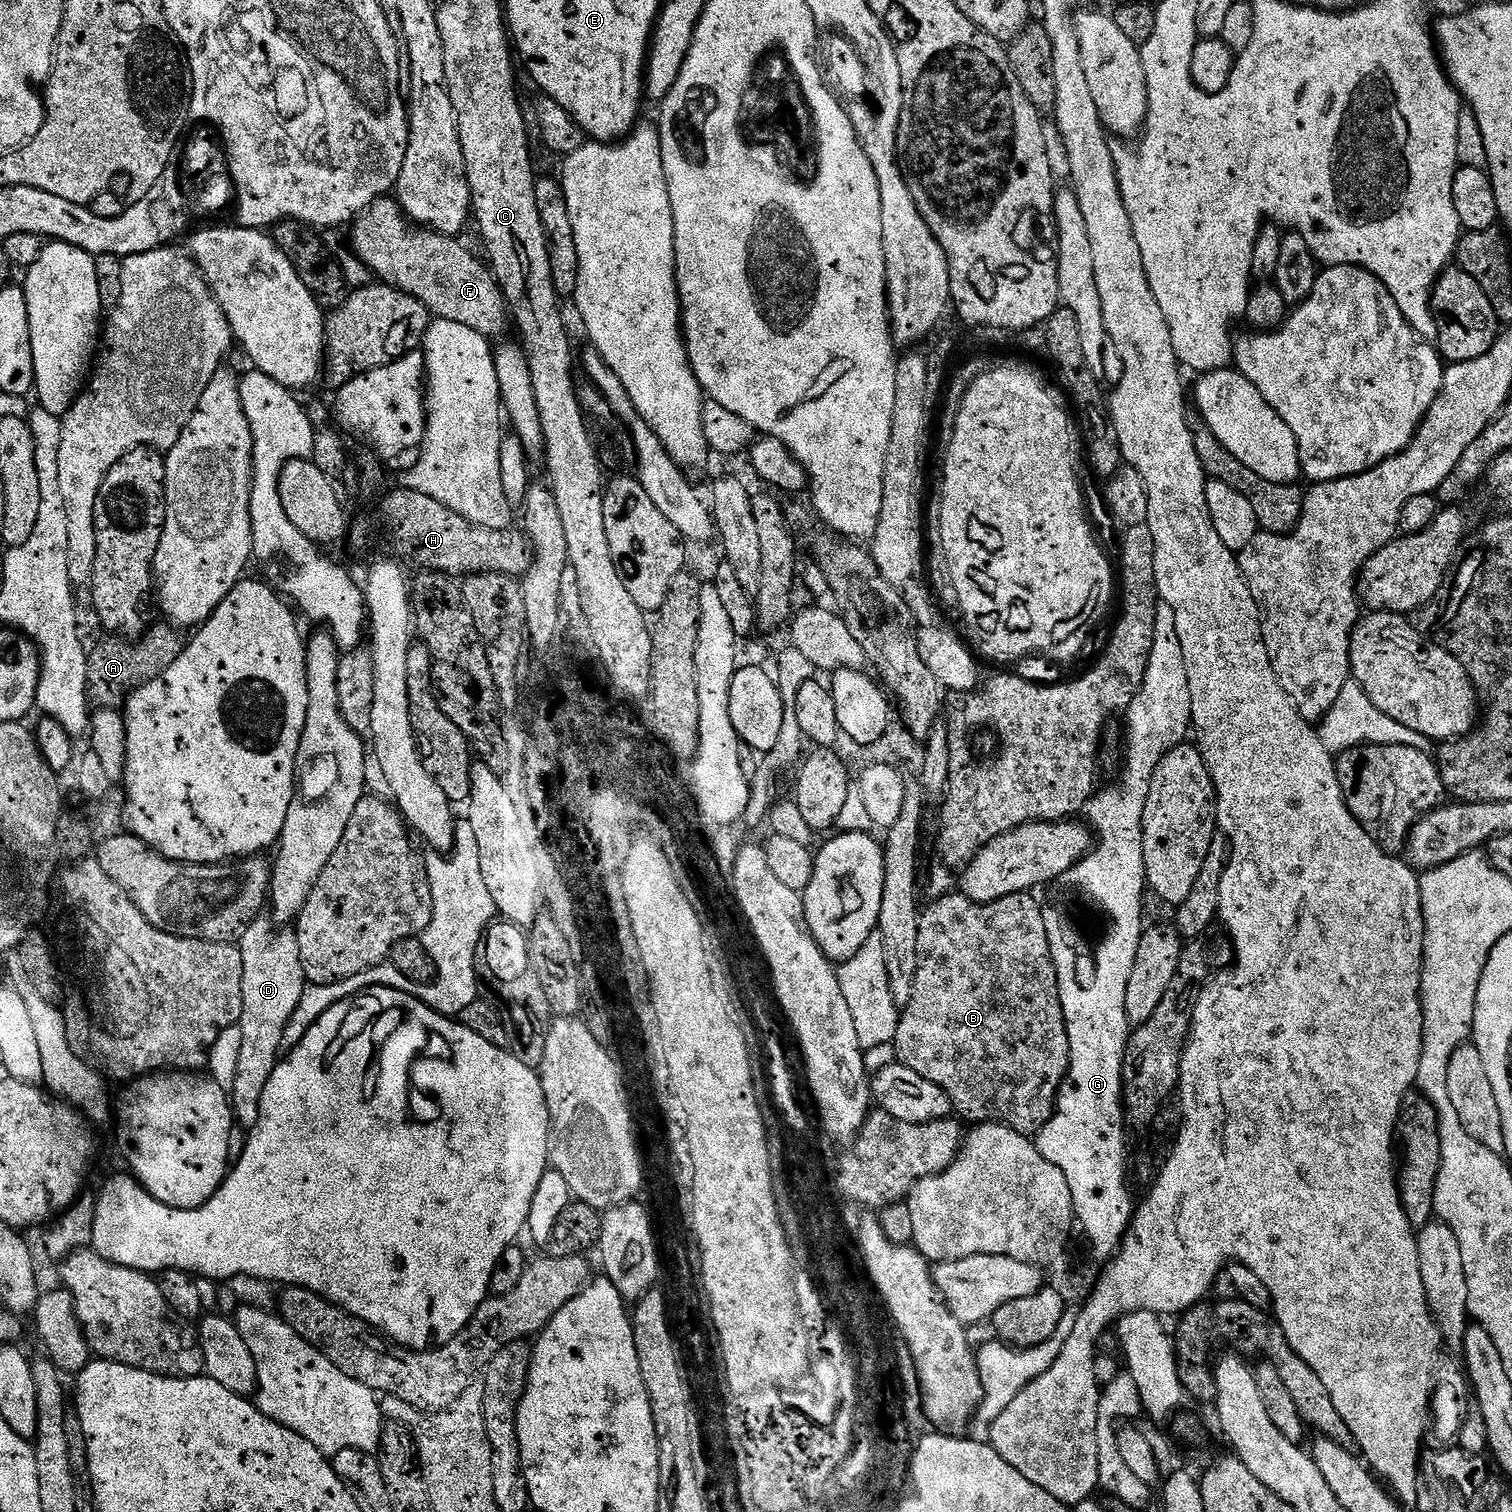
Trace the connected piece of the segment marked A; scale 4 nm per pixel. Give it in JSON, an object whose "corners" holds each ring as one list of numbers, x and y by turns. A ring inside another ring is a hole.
{"corners":[[153,623,135,643,115,634,105,635,105,640,88,652,88,691,97,705,123,705,133,690,158,678,184,653,185,637,180,637,181,633,171,623,163,623]]}

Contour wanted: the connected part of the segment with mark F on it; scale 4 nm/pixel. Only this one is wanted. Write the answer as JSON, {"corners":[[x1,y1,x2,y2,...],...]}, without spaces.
{"corners":[[395,198,376,200,364,213,356,217,350,231,352,231,351,251,366,262,373,277,392,288,397,288,399,292,418,298,433,317,450,322,462,322,462,326,470,326,470,330,478,330,478,334,489,338,500,336,510,328,510,309,508,303,504,301,504,292,496,283,496,277,492,275,491,267,483,259,480,261,466,245,459,244,461,242,459,239,411,223,405,216,399,200]]}

